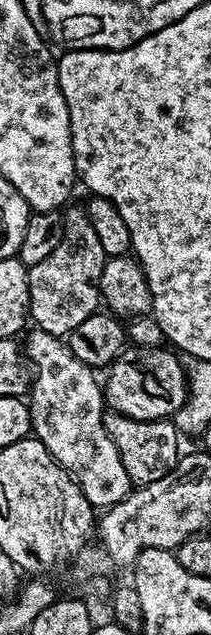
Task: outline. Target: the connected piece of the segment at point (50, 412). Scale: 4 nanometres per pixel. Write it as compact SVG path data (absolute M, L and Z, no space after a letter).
M33 329L23 339L23 354L31 364L31 386L27 392L27 402L31 413L32 434L55 457L55 461L79 485L83 497L94 509L108 509L121 503L131 490L127 477L127 469L123 469L123 461L119 457L119 449L115 449L115 441L105 428L107 404L102 384L96 379L94 368L83 365L75 353L71 353L68 342L60 335L52 335L40 329Z

